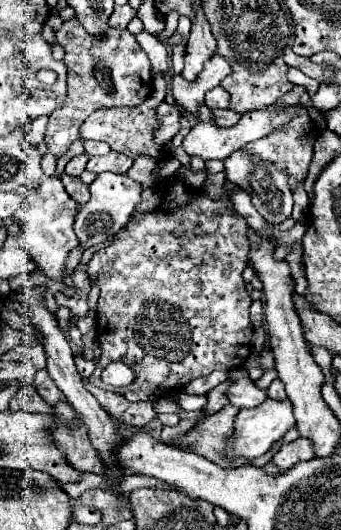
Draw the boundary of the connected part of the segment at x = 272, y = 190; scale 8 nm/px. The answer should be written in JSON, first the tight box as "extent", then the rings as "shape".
{"extent":[223,151,293,225],"shape":[[[235,151],[235,155],[229,155],[229,159],[225,159],[223,163],[225,163],[227,179],[237,183],[251,195],[253,207],[259,211],[259,215],[265,221],[279,225],[291,217],[293,195],[287,187],[287,175],[283,175],[281,171],[275,171],[275,167],[271,167],[271,163],[259,163],[259,159],[251,159],[251,155],[243,155],[243,151]]]}

